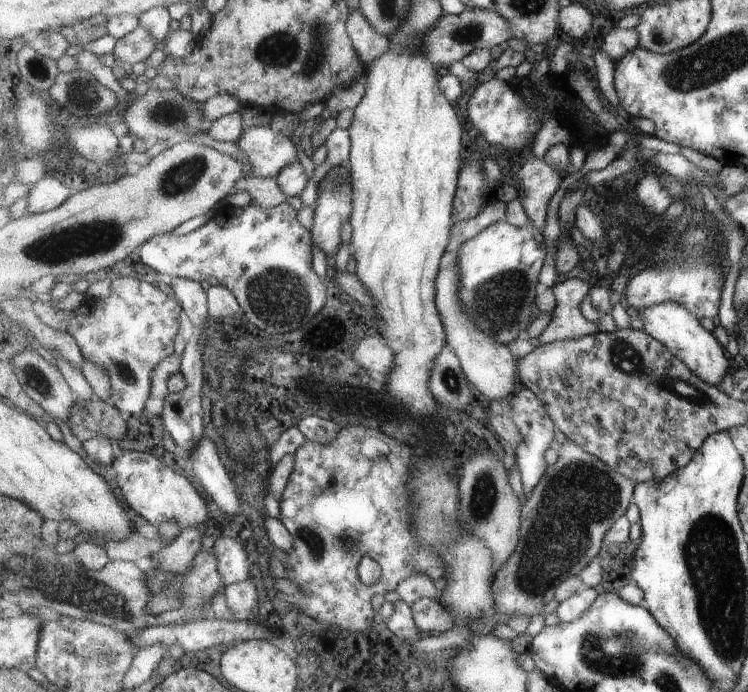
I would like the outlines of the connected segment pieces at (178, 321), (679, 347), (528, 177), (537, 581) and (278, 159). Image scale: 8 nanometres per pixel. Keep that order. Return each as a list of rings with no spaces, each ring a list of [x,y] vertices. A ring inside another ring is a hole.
[[[135,276],[113,278],[110,295],[99,298],[81,299],[79,306],[67,311],[66,317],[61,318],[62,328],[75,337],[83,356],[94,364],[101,366],[111,382],[111,397],[109,400],[124,414],[139,416],[145,412],[145,406],[153,392],[153,374],[165,358],[170,357],[175,350],[175,336],[183,322],[183,309],[178,299],[173,296],[161,283],[150,284],[138,280]]]
[[[655,304],[634,314],[642,321],[644,330],[655,340],[665,344],[681,362],[689,366],[691,372],[695,372],[701,380],[705,380],[711,386],[717,386],[720,390],[725,374],[729,374],[729,358],[725,354],[725,347],[723,348],[713,332],[709,332],[691,310],[687,310],[681,304]]]
[[[531,152],[531,162],[525,163],[517,172],[517,176],[514,176],[516,189],[520,188],[525,193],[525,198],[521,198],[521,201],[527,216],[541,230],[543,236],[545,236],[545,226],[549,218],[547,206],[553,194],[563,184],[563,180],[571,173],[573,173],[572,170],[557,172],[545,162],[545,159]]]
[[[566,438],[559,450],[557,462],[549,465],[539,486],[524,501],[522,512],[522,534],[515,554],[507,560],[507,564],[496,574],[493,584],[495,590],[495,608],[505,616],[527,616],[533,618],[537,614],[545,617],[545,608],[555,599],[555,592],[560,584],[568,578],[579,576],[593,558],[601,552],[603,540],[613,528],[613,524],[626,514],[633,502],[636,483],[619,474],[596,456],[585,452],[577,442]]]
[[[251,127],[237,141],[251,164],[251,178],[277,178],[289,164],[299,162],[297,146],[271,127]]]

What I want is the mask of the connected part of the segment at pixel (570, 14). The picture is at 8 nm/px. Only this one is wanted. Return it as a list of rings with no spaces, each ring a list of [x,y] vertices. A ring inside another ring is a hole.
[[[566,2],[559,12],[559,24],[561,24],[562,38],[573,40],[574,38],[585,41],[585,36],[593,28],[593,14],[577,2]]]

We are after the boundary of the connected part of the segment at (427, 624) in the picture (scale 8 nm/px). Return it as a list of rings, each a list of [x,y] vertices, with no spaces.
[[[420,597],[411,604],[413,620],[424,633],[440,633],[454,624],[447,612],[434,598]]]

